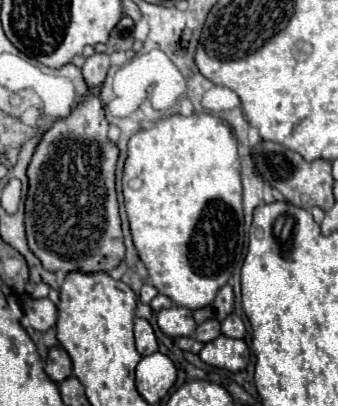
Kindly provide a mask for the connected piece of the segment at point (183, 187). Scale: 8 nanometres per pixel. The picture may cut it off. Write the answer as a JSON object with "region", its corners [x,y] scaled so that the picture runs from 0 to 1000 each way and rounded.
{"region":[[[609,276],[568,286],[521,281],[467,296],[450,315],[414,320],[385,340],[361,463],[396,606],[456,709],[527,754],[562,764],[621,754],[639,719],[675,695],[692,660],[722,640],[710,384],[686,315],[645,286]]]}

